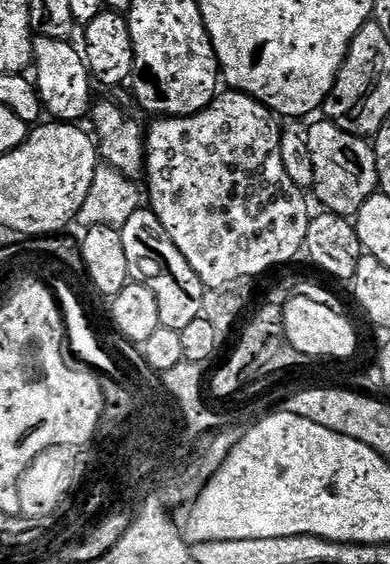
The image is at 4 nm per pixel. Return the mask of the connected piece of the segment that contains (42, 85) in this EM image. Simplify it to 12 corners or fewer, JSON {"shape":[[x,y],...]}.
{"shape":[[33,37],[34,85],[57,122],[80,124],[94,95],[71,41]]}

